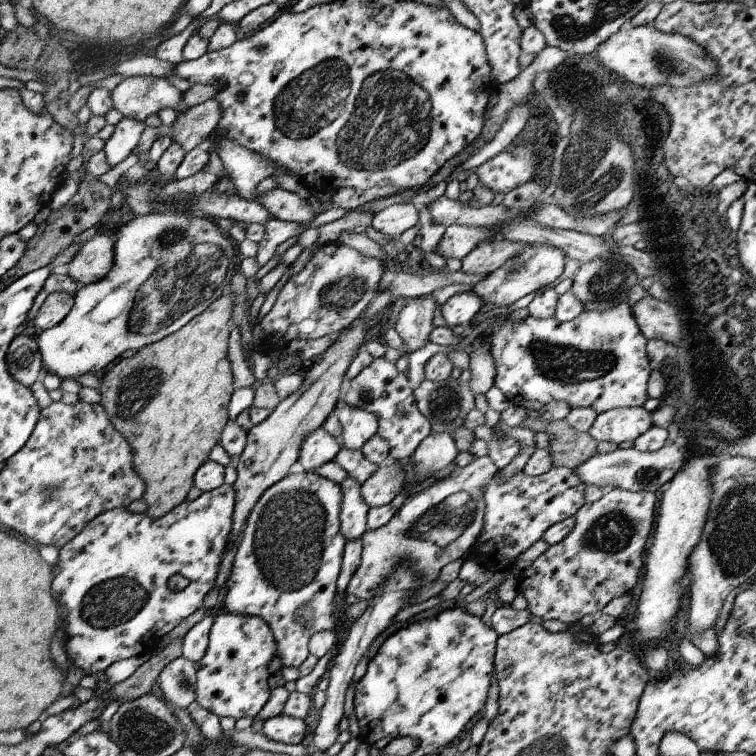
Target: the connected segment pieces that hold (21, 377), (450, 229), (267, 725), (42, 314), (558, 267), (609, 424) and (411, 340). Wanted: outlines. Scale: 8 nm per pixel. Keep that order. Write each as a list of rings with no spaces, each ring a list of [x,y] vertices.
[[[18,335],[7,352],[7,363],[10,374],[20,384],[31,387],[41,379],[43,360],[37,345],[37,339]]]
[[[451,224],[445,228],[442,240],[438,245],[437,254],[447,258],[462,260],[472,249],[484,241],[496,238],[496,234],[488,227],[473,227]]]
[[[284,713],[266,719],[260,733],[274,742],[284,742],[284,744],[300,744],[307,740],[304,719]]]
[[[67,292],[50,293],[33,318],[36,328],[45,331],[62,322],[74,306],[74,297]]]
[[[530,243],[511,259],[506,260],[494,272],[480,279],[470,291],[480,295],[485,300],[485,304],[494,304],[496,307],[508,306],[508,304],[514,304],[516,300],[520,300],[522,296],[556,282],[562,276],[567,260],[568,258],[561,248],[548,243]]]
[[[622,407],[607,410],[606,412],[597,415],[594,424],[590,427],[589,433],[592,438],[595,438],[597,442],[616,442],[616,444],[622,444],[622,442],[635,441],[639,436],[642,436],[650,427],[653,426],[652,415],[650,411],[646,411],[644,407]]]
[[[430,295],[410,299],[402,310],[395,326],[403,344],[415,351],[424,348],[429,342],[429,336],[434,328],[434,309],[437,303]]]

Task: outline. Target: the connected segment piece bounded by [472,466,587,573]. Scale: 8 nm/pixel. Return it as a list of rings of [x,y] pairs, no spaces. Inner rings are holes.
[[[566,466],[552,467],[548,472],[538,476],[527,475],[522,470],[510,478],[503,478],[500,470],[496,471],[496,474],[492,475],[482,489],[485,502],[483,525],[480,536],[472,546],[472,554],[478,560],[490,564],[494,573],[508,571],[522,552],[526,552],[534,542],[542,539],[542,535],[548,528],[565,518],[575,516],[580,507],[587,502],[585,485],[585,482],[578,477],[578,473]]]

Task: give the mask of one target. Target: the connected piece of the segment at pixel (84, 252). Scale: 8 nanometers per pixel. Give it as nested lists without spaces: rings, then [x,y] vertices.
[[[101,230],[99,235],[94,235],[92,240],[86,241],[77,250],[72,260],[66,265],[68,274],[81,286],[106,278],[108,272],[111,271],[115,264],[116,239],[114,231]]]

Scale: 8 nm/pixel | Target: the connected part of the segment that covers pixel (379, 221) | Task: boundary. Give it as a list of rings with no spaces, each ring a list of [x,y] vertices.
[[[408,201],[392,204],[374,214],[371,226],[392,238],[400,238],[401,234],[419,222],[419,211]]]

